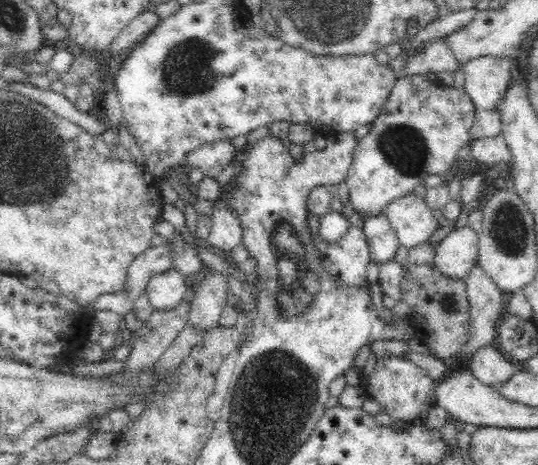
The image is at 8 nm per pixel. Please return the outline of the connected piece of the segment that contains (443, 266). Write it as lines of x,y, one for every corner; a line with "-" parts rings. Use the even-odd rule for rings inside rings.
466,227
449,231
437,244
433,265
443,275
462,279
478,256
478,234

